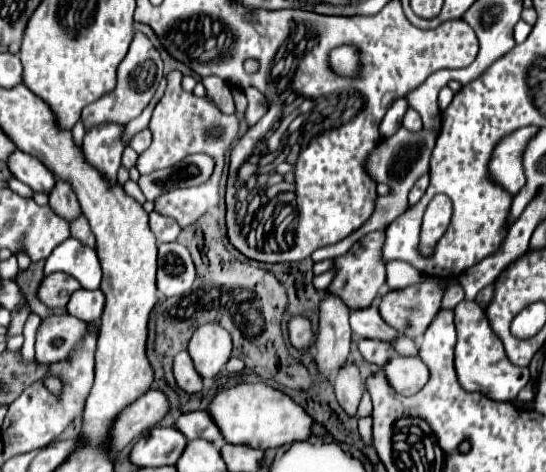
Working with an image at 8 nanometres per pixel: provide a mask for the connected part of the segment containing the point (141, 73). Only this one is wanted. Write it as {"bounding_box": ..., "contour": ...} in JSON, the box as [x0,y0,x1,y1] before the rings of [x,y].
{"bounding_box":[83,34,163,132],"contour":[[[135,34],[131,46],[129,46],[129,52],[127,56],[123,58],[123,62],[119,64],[119,70],[117,70],[117,86],[111,94],[107,94],[105,98],[99,98],[97,102],[89,104],[85,110],[83,110],[83,126],[85,126],[85,132],[89,132],[91,128],[95,126],[101,126],[101,124],[127,124],[129,120],[137,118],[143,108],[149,104],[149,100],[153,98],[159,82],[163,78],[163,60],[159,56],[159,52],[155,50],[155,46],[149,42],[149,38],[145,38],[143,34]]]}

